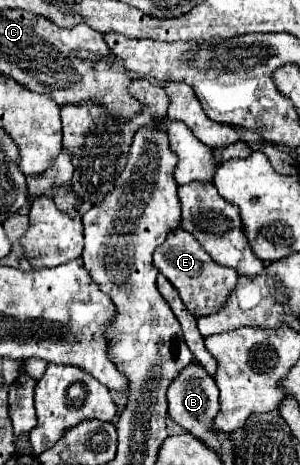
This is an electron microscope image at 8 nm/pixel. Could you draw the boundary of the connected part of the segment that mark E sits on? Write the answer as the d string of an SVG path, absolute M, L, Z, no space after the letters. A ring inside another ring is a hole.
M175 230L169 234L165 244L155 250L153 264L179 290L185 308L195 318L215 314L237 284L237 272L227 266L219 266L215 260L211 260L203 246L189 232L183 230Z

